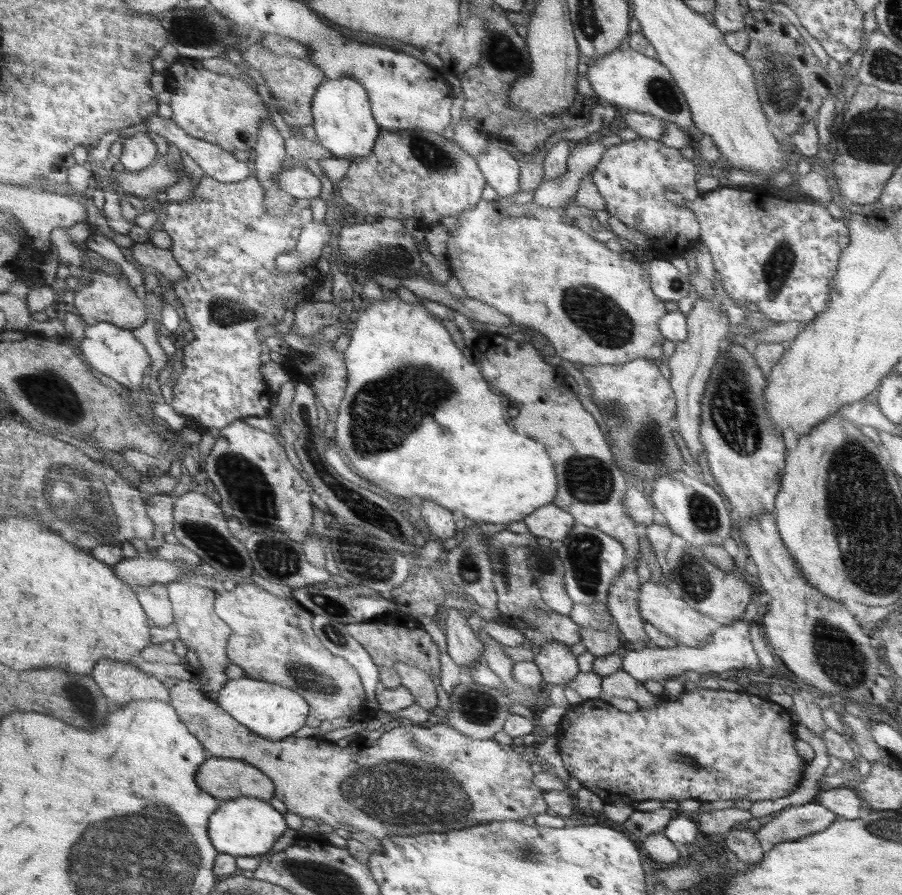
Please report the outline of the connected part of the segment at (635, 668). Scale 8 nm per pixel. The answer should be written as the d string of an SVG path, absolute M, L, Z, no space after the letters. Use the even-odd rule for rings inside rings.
M752 618L741 619L732 624L722 625L710 639L700 647L688 648L681 645L670 649L648 647L640 650L622 652L622 671L632 675L636 681L644 684L655 681L664 685L672 677L685 677L685 672L694 671L701 675L705 672L723 673L732 669L741 669L758 674L762 672L759 656L756 655L754 641L750 637Z

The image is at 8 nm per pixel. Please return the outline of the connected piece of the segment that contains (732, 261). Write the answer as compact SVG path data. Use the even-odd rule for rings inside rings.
M768 182L766 186L746 187L744 189L722 187L714 191L708 191L699 201L692 202L700 227L703 228L702 242L709 248L715 271L722 276L722 288L724 288L724 292L728 294L730 300L734 301L734 303L745 303L745 301L756 303L760 312L767 316L767 321L771 324L790 321L808 323L813 321L815 317L818 317L821 312L824 312L824 309L830 303L828 295L830 295L832 289L831 282L833 282L833 278L837 274L837 268L839 268L841 254L843 254L843 250L848 246L848 228L844 226L844 222L832 218L826 212L826 208L824 208L825 204L822 204L822 202L818 204L818 202L820 201L812 200L806 194L801 195L790 192L788 188L775 188L771 182Z

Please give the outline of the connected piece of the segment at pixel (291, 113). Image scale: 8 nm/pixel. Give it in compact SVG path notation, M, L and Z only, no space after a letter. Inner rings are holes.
M259 42L252 44L241 53L245 69L256 70L260 72L262 78L269 86L271 96L278 104L278 110L283 116L284 122L290 129L291 136L296 138L304 138L304 128L314 123L314 115L311 113L311 105L313 104L317 89L323 84L326 75L319 66L308 58L298 58L296 56L280 56L270 52L264 48Z

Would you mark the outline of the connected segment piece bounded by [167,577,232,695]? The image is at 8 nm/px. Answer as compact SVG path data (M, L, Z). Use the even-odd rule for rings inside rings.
M184 577L167 585L175 608L179 638L188 650L197 652L200 664L204 667L204 672L201 672L199 677L201 685L210 695L215 695L227 684L225 669L231 662L227 654L227 643L232 632L231 627L216 614L216 589L202 586Z

